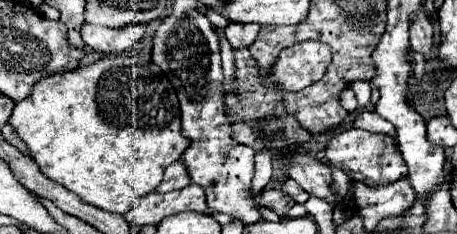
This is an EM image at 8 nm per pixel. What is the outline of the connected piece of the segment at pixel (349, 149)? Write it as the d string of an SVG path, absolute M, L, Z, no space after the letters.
M357 128L345 130L335 138L331 138L325 150L325 156L331 164L341 168L351 180L359 180L369 186L383 186L383 184L391 184L401 178L407 178L405 162L397 150L395 138L387 134L371 134L367 130L357 130Z

